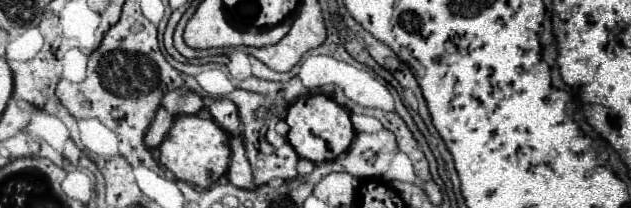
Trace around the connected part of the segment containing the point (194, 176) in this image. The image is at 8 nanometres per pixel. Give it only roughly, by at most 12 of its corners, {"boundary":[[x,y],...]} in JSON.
{"boundary":[[179,116],[159,162],[209,188],[229,168],[229,134],[213,118]]}

